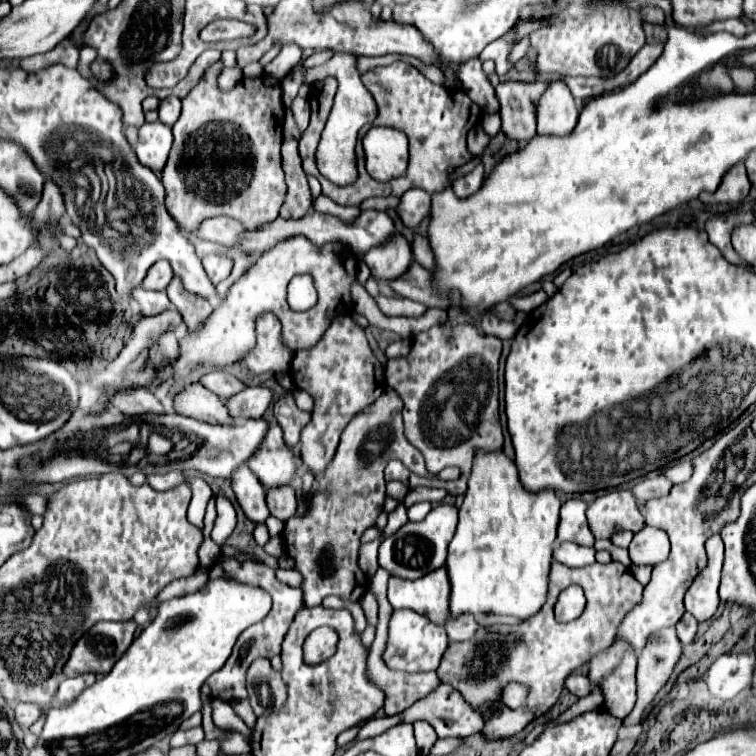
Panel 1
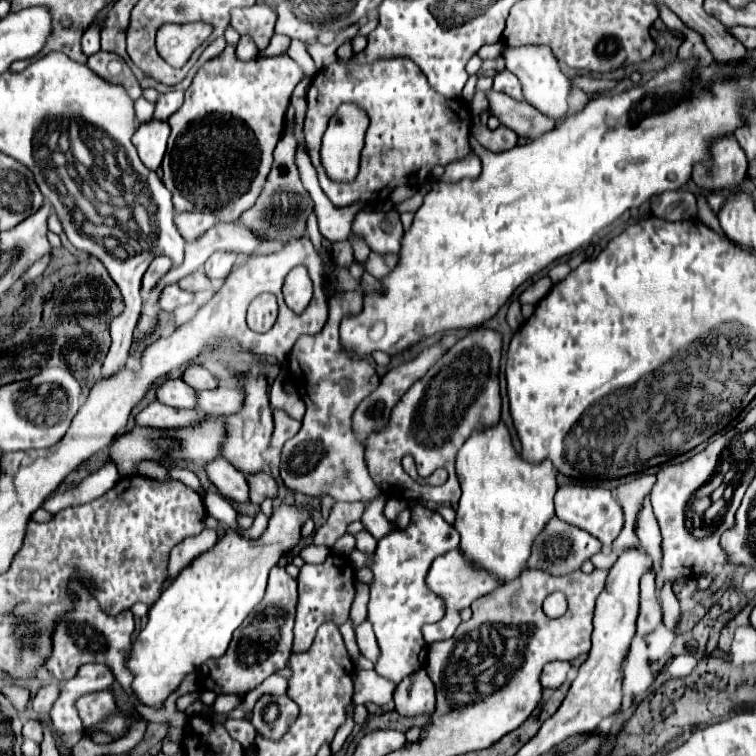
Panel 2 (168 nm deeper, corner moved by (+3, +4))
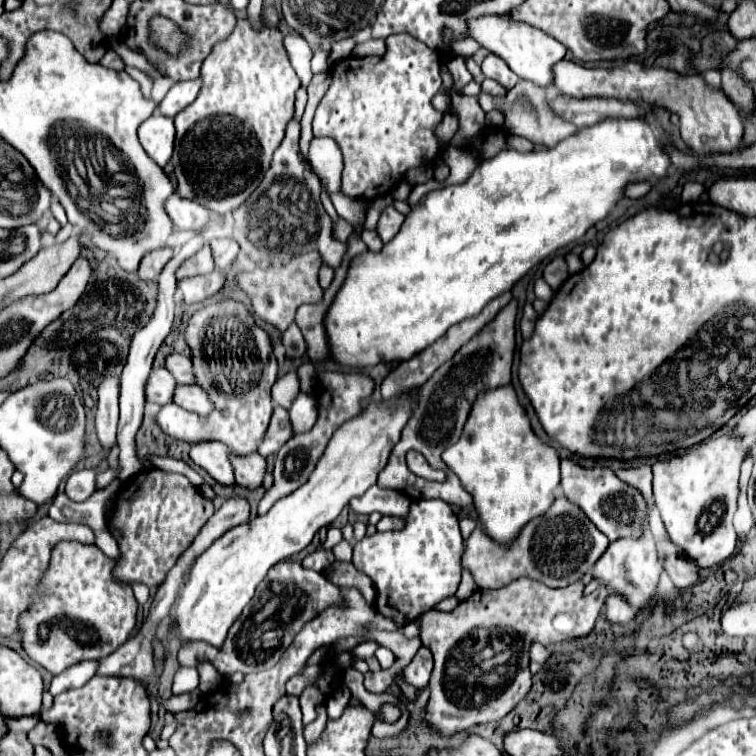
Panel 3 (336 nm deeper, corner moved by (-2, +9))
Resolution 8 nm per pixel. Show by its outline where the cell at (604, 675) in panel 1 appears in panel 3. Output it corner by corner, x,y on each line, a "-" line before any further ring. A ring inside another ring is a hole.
612,595
610,601
608,601
608,607
606,607
604,617
606,617
610,623
630,623
630,621
634,621
636,611
634,611
622,597

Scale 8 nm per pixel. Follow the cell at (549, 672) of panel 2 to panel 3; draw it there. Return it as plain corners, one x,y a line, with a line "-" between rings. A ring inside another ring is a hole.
530,645
530,671
536,673
544,663
548,661
548,651
544,649
544,645

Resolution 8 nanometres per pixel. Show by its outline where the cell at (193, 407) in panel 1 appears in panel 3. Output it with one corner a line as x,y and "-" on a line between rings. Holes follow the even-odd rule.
152,369
148,381
146,381
146,401
156,405
166,405
172,401
176,383
174,377
166,369

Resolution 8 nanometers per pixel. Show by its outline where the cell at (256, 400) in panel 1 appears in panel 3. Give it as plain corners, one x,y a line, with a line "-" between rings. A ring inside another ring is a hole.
178,385
178,389
174,391
174,403
198,415
208,415
212,411
212,403
206,391
200,389
198,385

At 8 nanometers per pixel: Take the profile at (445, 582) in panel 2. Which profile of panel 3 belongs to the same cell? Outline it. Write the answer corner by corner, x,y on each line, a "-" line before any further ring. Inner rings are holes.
564,495
554,499
554,505
534,521
522,527
522,533
514,539
514,545
498,545
490,541
482,527
476,527
466,541
462,567
470,569
476,583
482,589
498,589
518,577
536,579
548,587
568,587
578,581
608,549
608,539
594,523

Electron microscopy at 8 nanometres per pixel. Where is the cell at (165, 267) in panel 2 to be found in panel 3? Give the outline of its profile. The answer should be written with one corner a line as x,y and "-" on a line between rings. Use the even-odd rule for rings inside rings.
166,247
154,249
154,251
146,253
146,257
142,257
140,267
138,267
138,275
140,275
144,281
154,281
154,279
162,273
164,265
166,265
170,259
172,259
172,251
170,251
170,249
166,249

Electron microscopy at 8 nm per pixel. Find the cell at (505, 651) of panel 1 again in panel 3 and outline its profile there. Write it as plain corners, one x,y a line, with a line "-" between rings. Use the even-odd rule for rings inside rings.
520,577
500,589
476,589
450,613
442,613
436,609
432,609
430,613
422,613
422,617
418,619
420,639
422,645
426,645
434,653
434,671
430,679
430,701
426,707
426,721
438,733
452,735
470,729
472,725
502,719
506,713
510,713
510,709
526,697
532,685
532,673
528,669
530,643
560,643
566,639
588,635
594,629
594,623
606,599
606,587
600,585
596,591
592,591
592,595
586,597
582,595
582,589
584,585
580,581
564,589
552,589
540,581

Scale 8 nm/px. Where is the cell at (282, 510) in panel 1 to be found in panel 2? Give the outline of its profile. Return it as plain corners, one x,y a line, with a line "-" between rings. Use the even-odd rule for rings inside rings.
259,472
249,476
249,496
253,504
261,504
265,498
277,498
277,482
267,472

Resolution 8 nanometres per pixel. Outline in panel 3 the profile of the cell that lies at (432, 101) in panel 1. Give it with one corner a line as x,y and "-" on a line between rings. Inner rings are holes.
406,33
388,37
386,47
388,51
384,57
352,55
332,65
332,85
320,101
312,123
316,137
332,137
340,145
344,157
340,191
354,199
374,201
392,193
408,169
428,165
440,155
440,143
434,137
434,127
442,121
444,113
436,111
430,103
430,99
442,89
440,57
434,49

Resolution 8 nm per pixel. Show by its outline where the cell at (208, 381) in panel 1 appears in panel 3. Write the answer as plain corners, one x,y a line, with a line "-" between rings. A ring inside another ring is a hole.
170,353
164,361
164,367
174,375
178,385
192,385
194,373
192,373
192,361
186,357
186,353

